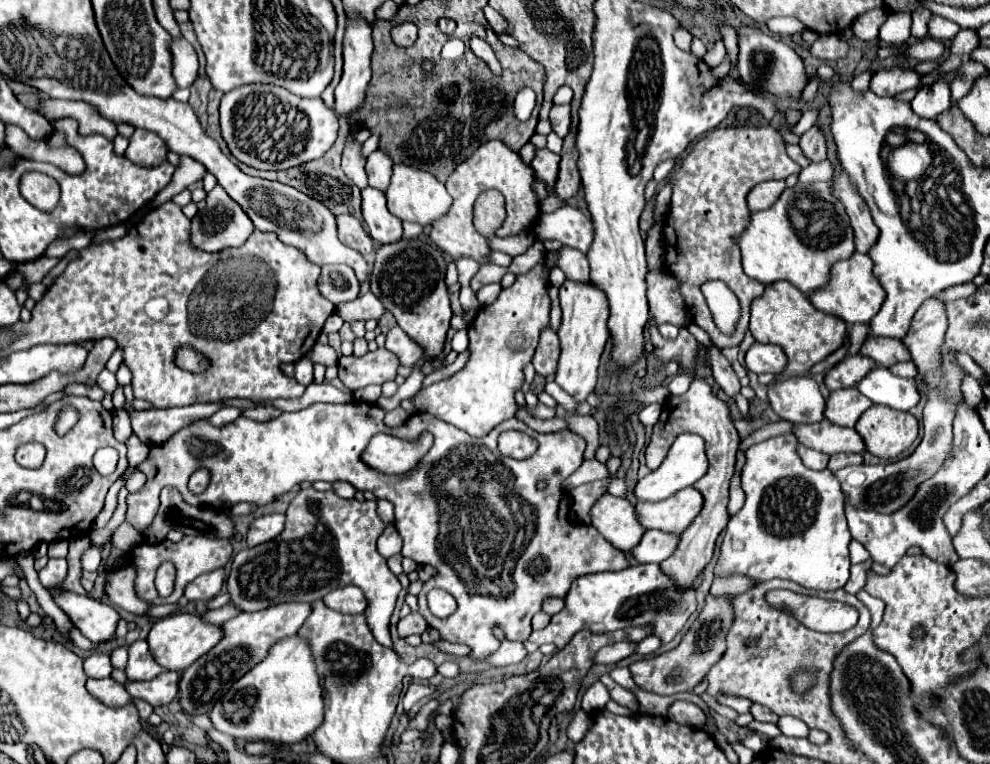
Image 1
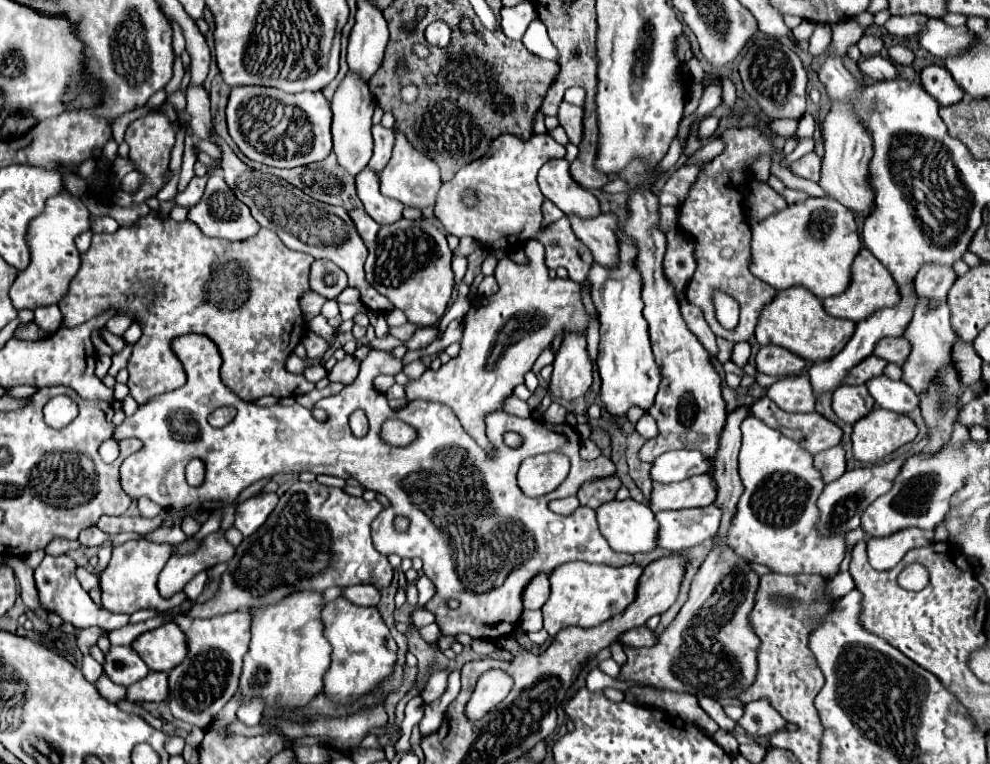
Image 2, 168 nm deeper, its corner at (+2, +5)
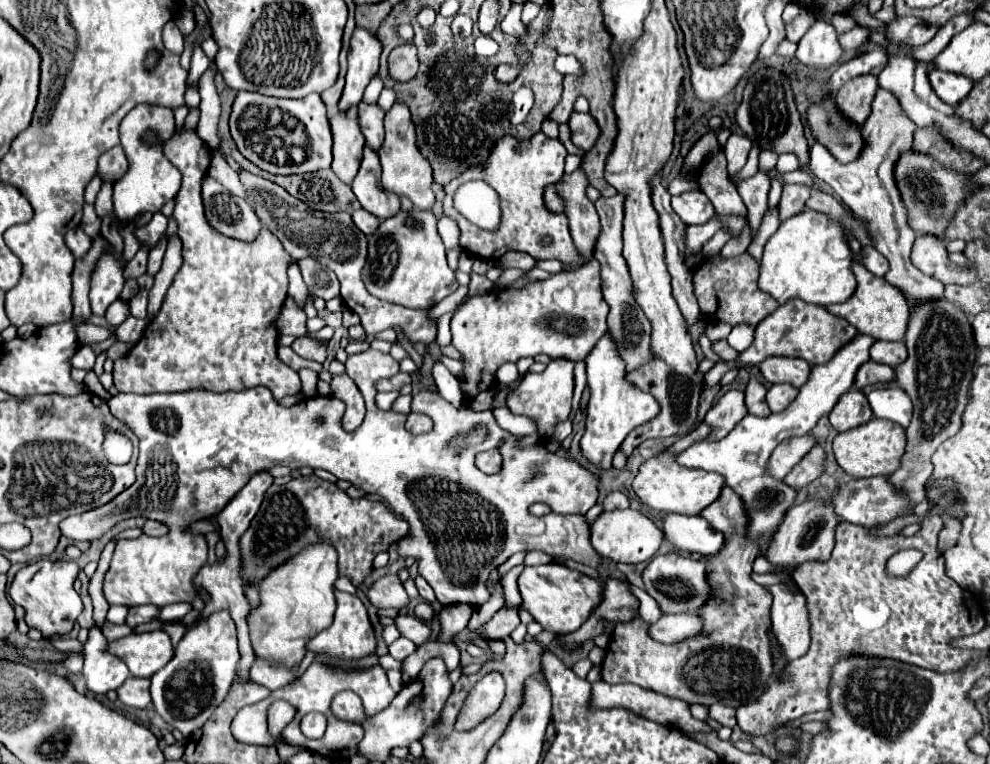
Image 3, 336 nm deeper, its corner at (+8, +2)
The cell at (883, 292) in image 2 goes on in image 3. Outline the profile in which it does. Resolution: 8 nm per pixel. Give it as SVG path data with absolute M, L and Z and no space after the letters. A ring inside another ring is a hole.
M848 239L849 247L855 258L851 264L851 270L857 278L857 290L853 292L853 296L843 302L843 304L831 304L827 306L827 310L839 318L845 318L849 324L853 324L861 334L871 334L879 340L901 340L905 336L907 330L907 322L909 322L909 306L907 300L903 298L903 294L893 288L891 284L885 282L885 278L877 278L873 276L869 270L865 270L865 266L857 260L857 254L862 249L861 243L854 239Z

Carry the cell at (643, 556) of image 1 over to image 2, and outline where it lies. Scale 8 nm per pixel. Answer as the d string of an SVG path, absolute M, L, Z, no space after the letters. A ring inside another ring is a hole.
M717 505L699 509L659 511L657 521L661 525L657 547L669 551L683 551L703 543L705 539L715 537L721 521L721 511L717 511Z

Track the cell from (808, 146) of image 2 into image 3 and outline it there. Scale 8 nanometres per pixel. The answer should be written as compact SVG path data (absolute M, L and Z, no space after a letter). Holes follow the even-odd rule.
M775 178L771 182L771 189L768 194L768 207L769 209L775 208L778 206L778 203L781 198L782 194L782 185L779 183L779 181Z

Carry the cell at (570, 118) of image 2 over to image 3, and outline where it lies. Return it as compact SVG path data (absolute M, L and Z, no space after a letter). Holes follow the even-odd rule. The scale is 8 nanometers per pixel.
M573 112L569 116L569 128L571 128L571 142L581 148L581 150L591 150L591 146L595 144L597 136L599 136L599 126L593 120L591 114L579 114Z

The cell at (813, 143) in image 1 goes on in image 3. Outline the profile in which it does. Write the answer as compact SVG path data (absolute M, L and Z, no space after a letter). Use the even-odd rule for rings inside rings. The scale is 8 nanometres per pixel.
M785 184L783 186L783 196L781 196L781 202L779 202L781 220L801 212L809 194L811 194L811 188L807 184Z

